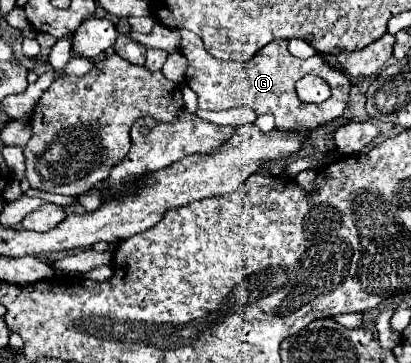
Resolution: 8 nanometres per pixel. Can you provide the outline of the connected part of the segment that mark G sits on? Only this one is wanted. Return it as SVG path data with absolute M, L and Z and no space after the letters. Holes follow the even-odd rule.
M180 29L182 43L180 53L188 59L188 71L186 71L186 83L192 87L192 91L198 95L200 109L210 111L224 111L232 107L250 107L256 115L274 115L276 125L280 129L288 131L308 131L322 123L330 123L336 117L344 115L346 103L348 103L348 91L350 81L336 69L328 67L320 55L314 55L310 59L298 59L288 51L288 41L276 39L262 47L250 61L236 63L236 61L222 61L222 59L208 59L206 49L192 49L192 31ZM304 75L318 75L322 77L330 89L332 95L320 105L306 105L296 95L296 81L300 81Z

